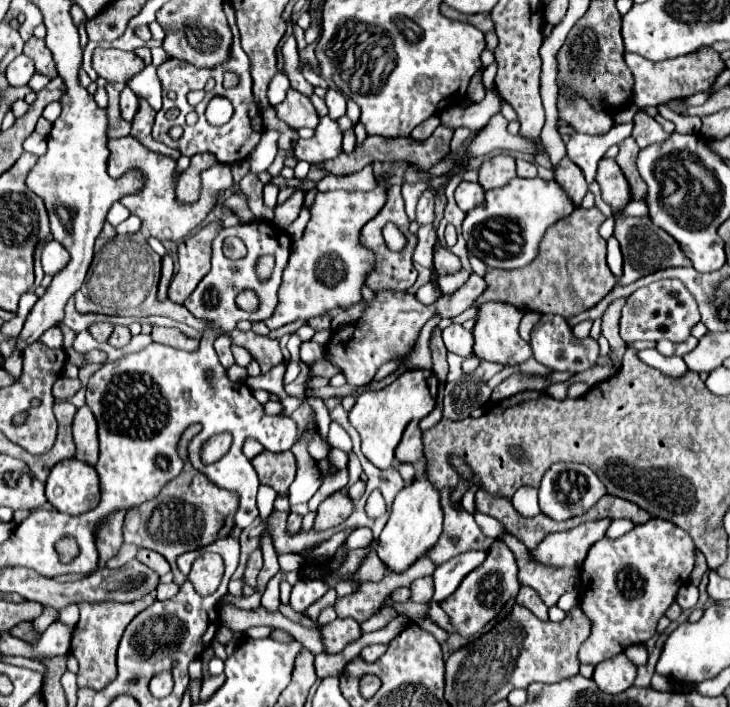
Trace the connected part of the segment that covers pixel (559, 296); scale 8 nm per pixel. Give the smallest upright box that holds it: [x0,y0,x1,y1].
[473,208,617,320]

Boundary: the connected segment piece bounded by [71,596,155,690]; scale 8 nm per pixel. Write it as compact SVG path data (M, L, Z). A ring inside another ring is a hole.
M143 596L141 600L133 602L97 602L97 604L79 604L81 618L77 622L73 642L71 642L71 654L79 662L79 672L77 672L77 684L79 688L93 688L101 690L105 684L109 684L117 676L117 666L115 666L115 656L117 656L117 646L123 636L123 630L127 624L147 606L155 602L153 596Z

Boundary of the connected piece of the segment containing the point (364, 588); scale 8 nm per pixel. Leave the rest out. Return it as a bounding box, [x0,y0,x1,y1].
[335,552,435,622]

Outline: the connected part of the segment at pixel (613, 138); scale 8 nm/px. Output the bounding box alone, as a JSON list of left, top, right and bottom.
[567,122,633,184]

